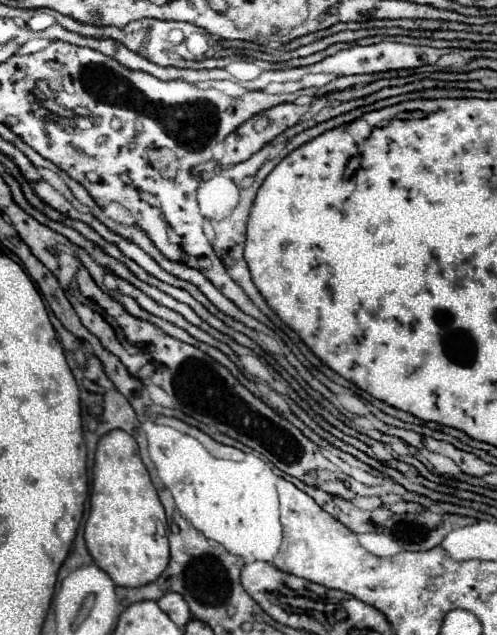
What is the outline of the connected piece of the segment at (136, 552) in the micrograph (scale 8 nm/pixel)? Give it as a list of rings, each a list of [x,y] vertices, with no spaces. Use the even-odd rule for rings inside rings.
[[[112,430],[98,442],[94,474],[92,474],[92,494],[90,494],[90,514],[84,526],[84,540],[94,564],[104,570],[116,586],[124,588],[138,588],[154,582],[168,566],[170,550],[166,538],[166,516],[164,508],[158,500],[156,488],[148,476],[146,466],[140,460],[138,444],[130,434],[122,430]]]

